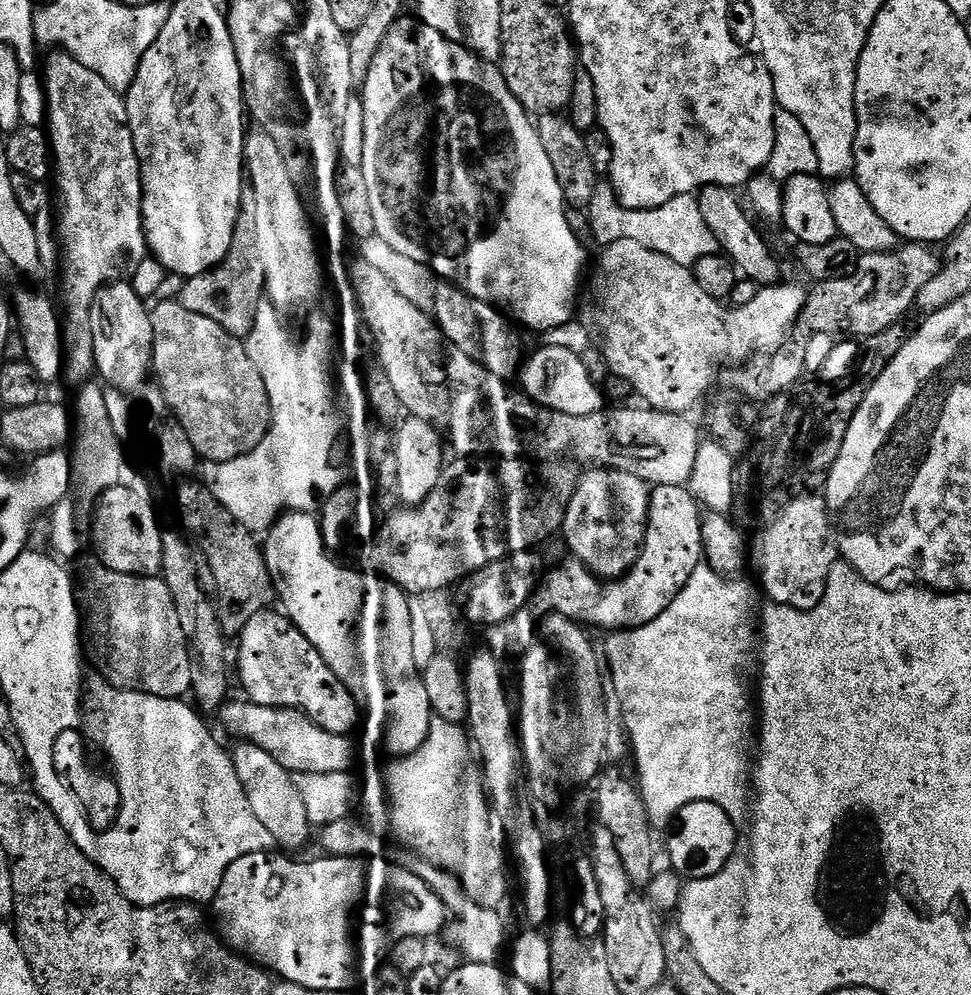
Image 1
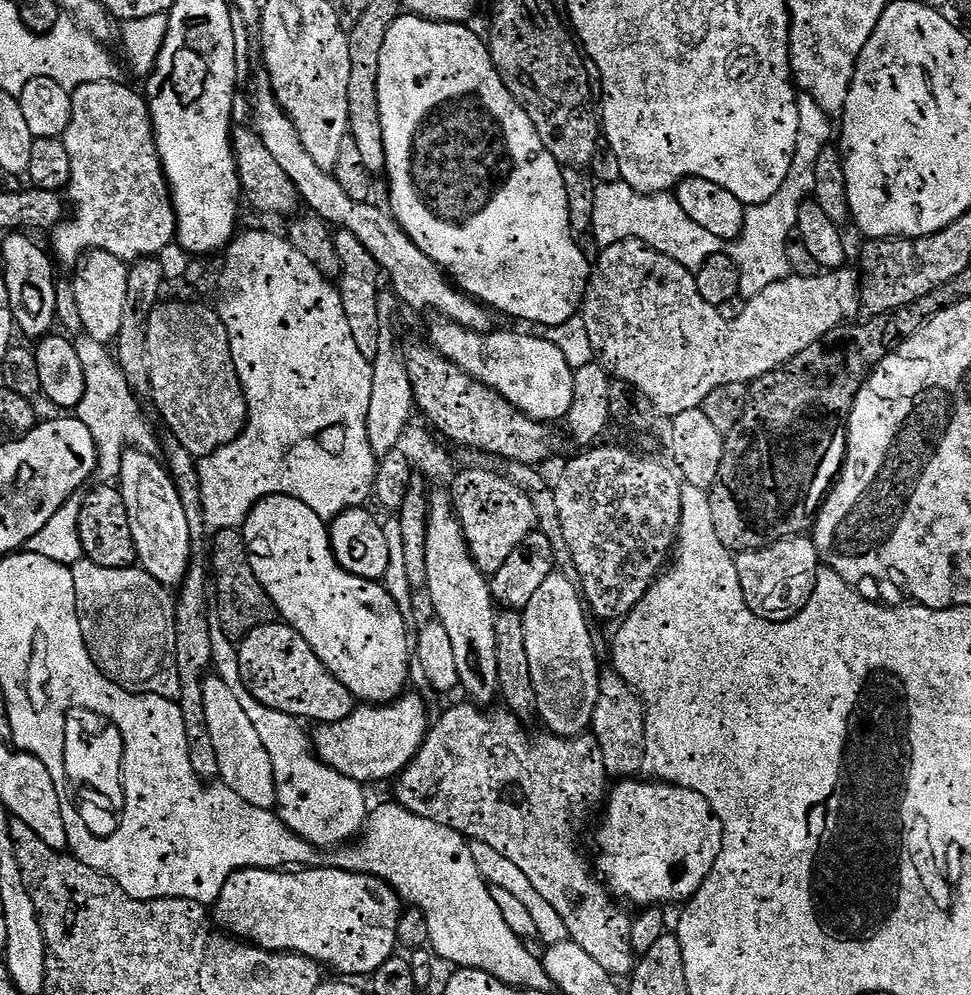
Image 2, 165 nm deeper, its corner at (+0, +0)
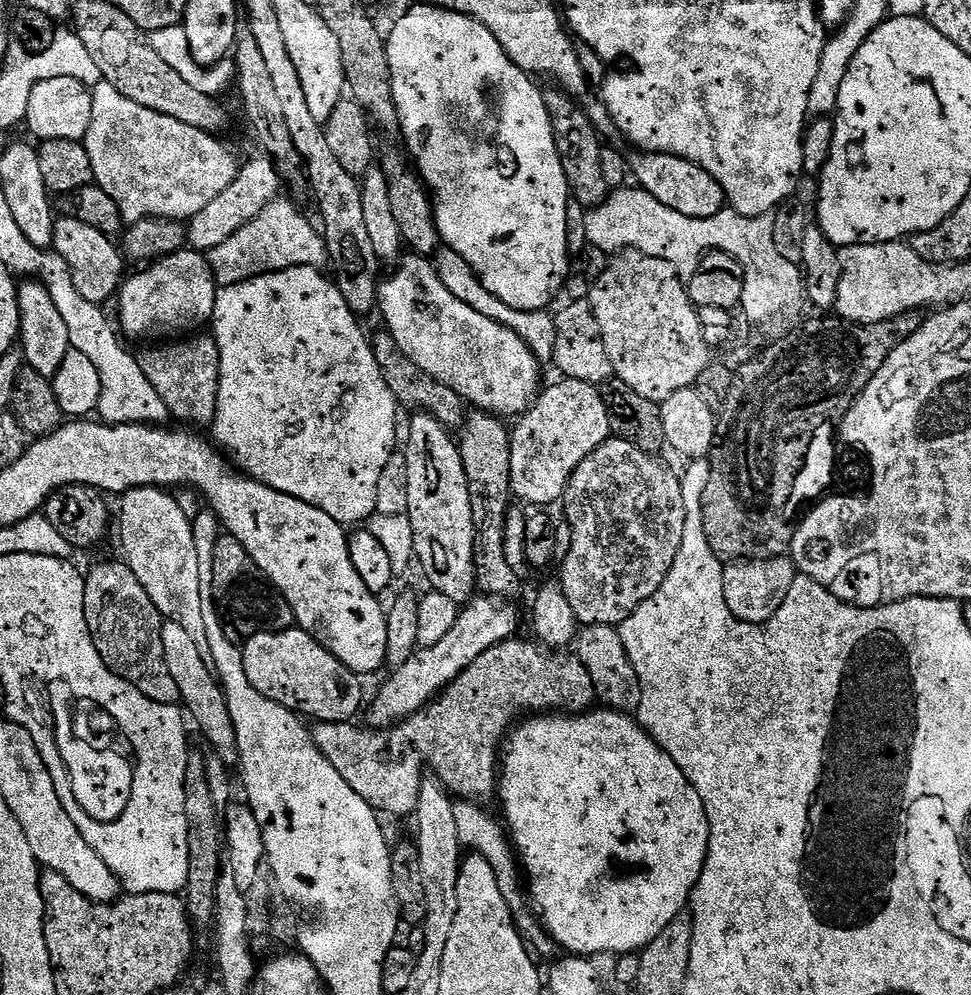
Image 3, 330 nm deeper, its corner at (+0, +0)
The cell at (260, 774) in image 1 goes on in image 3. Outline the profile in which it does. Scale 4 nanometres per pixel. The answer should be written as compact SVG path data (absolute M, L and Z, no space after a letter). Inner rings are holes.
M171 622L165 623L162 644L166 650L166 666L170 666L170 674L174 682L178 682L178 690L183 707L196 719L198 727L204 731L206 739L212 743L211 751L223 758L224 763L232 766L238 760L236 730L230 716L230 706L226 702L224 687L216 675L213 666L206 664L206 656L198 650L193 636L185 631L185 627Z

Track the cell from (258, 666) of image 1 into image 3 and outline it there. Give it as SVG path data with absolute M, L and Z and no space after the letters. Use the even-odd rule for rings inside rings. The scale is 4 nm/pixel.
M297 626L288 628L284 632L263 632L254 634L248 640L243 641L244 661L246 662L246 676L258 690L258 694L266 694L274 702L286 706L292 712L301 717L313 716L313 721L326 724L343 724L357 719L360 707L364 704L364 688L360 685L361 677L351 672L330 650L326 650L322 644Z

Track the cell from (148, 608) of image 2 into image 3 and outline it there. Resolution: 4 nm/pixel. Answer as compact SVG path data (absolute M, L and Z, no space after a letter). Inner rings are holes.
M124 562L100 564L92 573L89 571L85 575L84 589L86 622L96 649L110 671L130 682L154 702L179 705L178 682L174 682L170 666L166 666L166 650L162 644L166 619L135 577L134 570Z

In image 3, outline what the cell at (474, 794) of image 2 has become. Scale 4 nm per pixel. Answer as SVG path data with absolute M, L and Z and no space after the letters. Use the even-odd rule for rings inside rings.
M520 639L503 640L474 658L474 662L470 662L470 666L466 666L466 670L462 670L462 674L458 674L458 678L454 678L454 682L428 707L393 727L373 730L371 727L359 728L356 722L320 722L311 729L312 737L322 754L326 754L330 764L338 770L338 774L350 782L354 794L363 798L377 813L389 812L392 816L408 817L415 813L420 787L426 779L424 764L429 764L436 771L433 773L453 797L487 802L491 796L493 799L498 788L498 761L502 756L502 745L517 721L529 714L583 714L597 703L594 678L579 655L572 653L571 656L571 651L553 650L543 643L531 644L528 640Z

